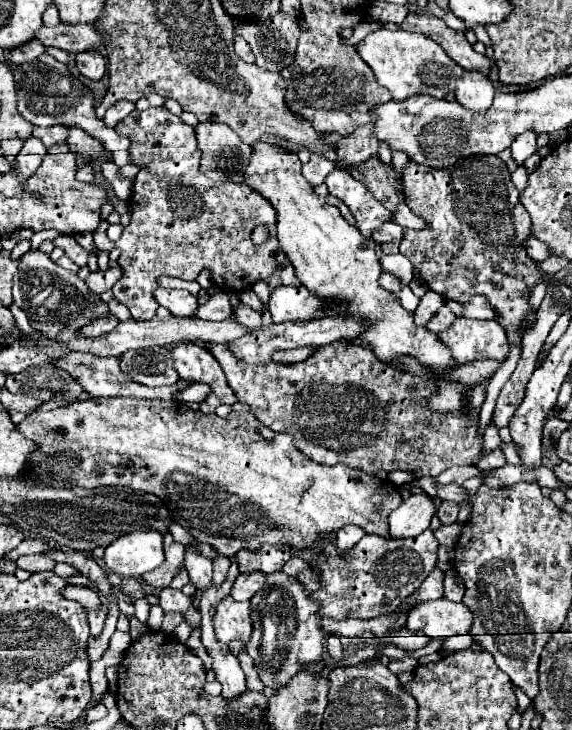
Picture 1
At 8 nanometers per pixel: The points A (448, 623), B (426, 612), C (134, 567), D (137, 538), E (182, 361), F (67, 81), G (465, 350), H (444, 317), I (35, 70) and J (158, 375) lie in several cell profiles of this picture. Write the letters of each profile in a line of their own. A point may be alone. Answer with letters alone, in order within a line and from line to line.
A B
C D
E
F I
G
H
J

